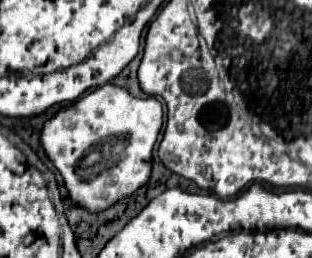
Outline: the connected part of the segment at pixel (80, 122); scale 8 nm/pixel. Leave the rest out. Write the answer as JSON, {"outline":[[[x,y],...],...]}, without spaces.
{"outline":[[[104,84],[60,108],[40,130],[40,144],[64,178],[68,198],[92,214],[126,200],[152,174],[152,152],[162,130],[162,104],[154,96],[132,96],[126,88]]]}

